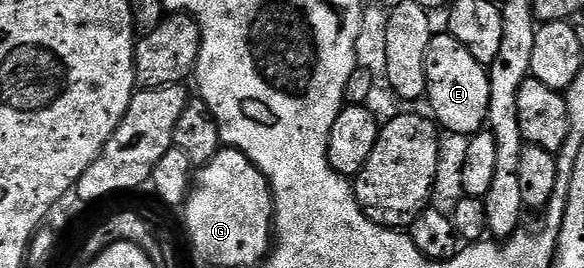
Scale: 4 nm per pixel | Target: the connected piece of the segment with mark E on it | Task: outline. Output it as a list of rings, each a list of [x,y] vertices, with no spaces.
[[[448,34],[434,35],[427,50],[425,73],[425,96],[427,101],[429,100],[430,108],[428,111],[444,131],[446,128],[457,136],[468,138],[486,127],[489,119],[489,73],[486,65],[471,58],[467,46],[463,46],[455,37]]]

